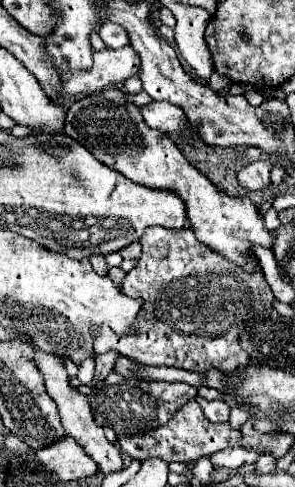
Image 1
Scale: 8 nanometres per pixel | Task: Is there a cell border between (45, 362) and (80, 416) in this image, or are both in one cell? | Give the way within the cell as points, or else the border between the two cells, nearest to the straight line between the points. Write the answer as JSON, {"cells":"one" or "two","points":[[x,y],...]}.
{"cells":"one","points":[[62,389]]}

